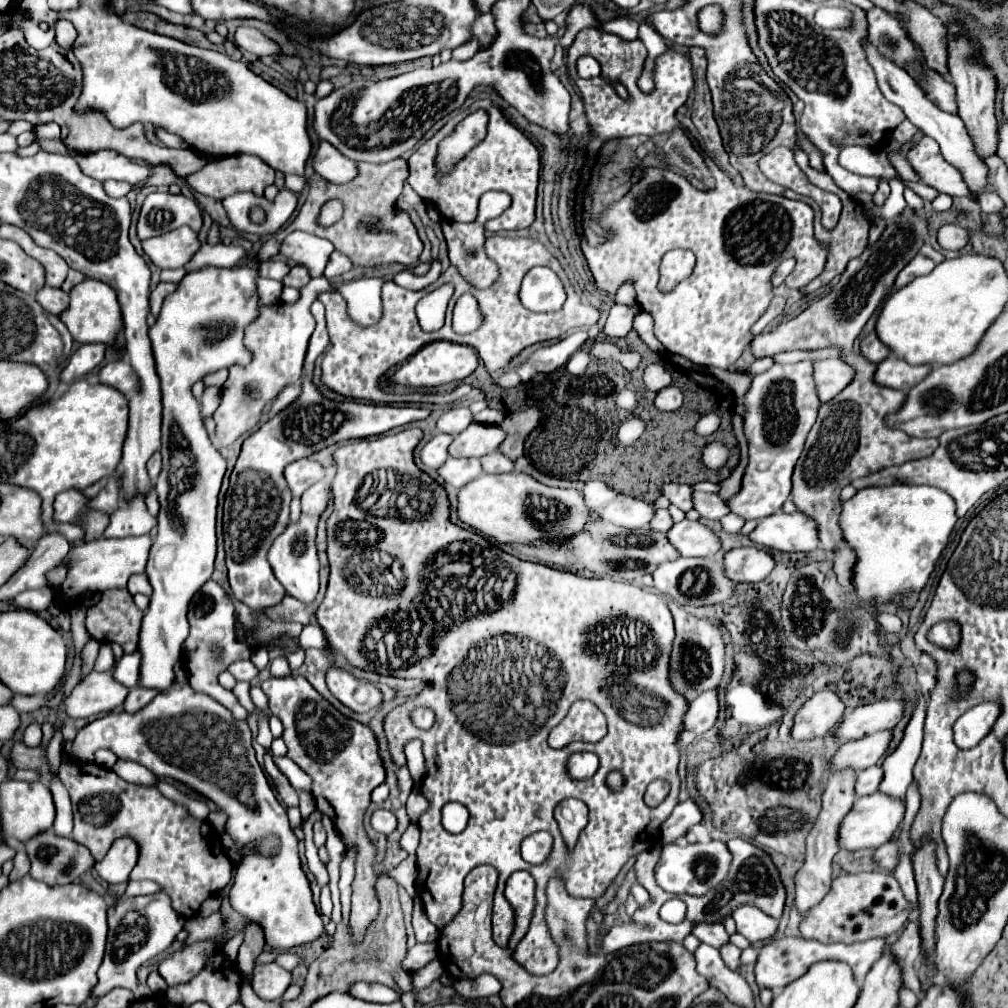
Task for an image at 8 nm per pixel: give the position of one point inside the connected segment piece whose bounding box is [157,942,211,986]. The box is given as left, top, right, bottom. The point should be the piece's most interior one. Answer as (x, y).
(182, 966)

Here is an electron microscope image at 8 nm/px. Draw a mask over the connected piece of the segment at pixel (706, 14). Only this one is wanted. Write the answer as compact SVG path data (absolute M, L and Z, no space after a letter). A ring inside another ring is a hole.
M705 6L697 12L699 28L710 35L719 34L723 30L723 20L725 20L725 16L719 6Z

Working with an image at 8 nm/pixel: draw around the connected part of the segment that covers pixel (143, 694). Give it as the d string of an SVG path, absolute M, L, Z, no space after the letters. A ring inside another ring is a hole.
M135 686L135 688L131 688L131 690L129 690L129 696L127 696L127 700L125 700L123 708L125 708L125 710L129 710L129 712L133 714L133 712L141 710L143 706L147 706L147 704L157 696L157 694L159 694L159 690L145 688L145 686Z

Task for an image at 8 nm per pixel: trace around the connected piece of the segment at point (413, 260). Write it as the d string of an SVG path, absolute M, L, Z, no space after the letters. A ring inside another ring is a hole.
M395 158L393 162L383 162L383 164L357 162L357 172L359 174L347 184L333 184L319 174L311 174L309 196L303 208L299 210L299 214L289 226L275 232L263 244L263 248L259 250L259 258L269 260L277 256L283 238L291 234L293 230L303 230L303 232L327 238L335 246L337 252L345 254L353 262L353 266L381 266L381 264L399 262L405 266L413 266L413 272L423 276L429 270L431 262L419 262L419 256L423 252L423 242L417 230L413 228L413 224L409 222L409 214L395 206L395 200L403 192L403 184L409 176L407 162L403 158ZM333 198L345 202L345 216L333 226L323 228L317 224L317 218L319 218L321 206Z

